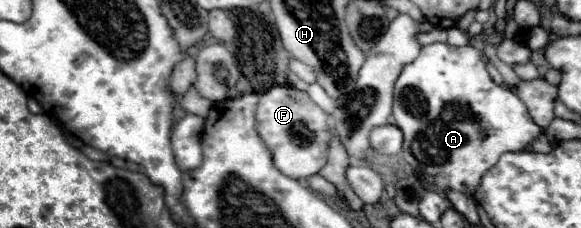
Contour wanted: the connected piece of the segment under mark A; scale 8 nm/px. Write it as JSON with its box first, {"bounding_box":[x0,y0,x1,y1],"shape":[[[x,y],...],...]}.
{"bounding_box":[394,43,542,195],"shape":[[[434,43],[422,47],[418,59],[406,65],[394,87],[394,123],[404,133],[402,157],[404,161],[430,185],[442,191],[458,191],[474,195],[482,183],[484,173],[494,167],[502,153],[526,151],[540,135],[542,129],[532,121],[520,97],[502,85],[496,85],[486,71],[482,51],[472,45],[454,47],[448,43]]]}

